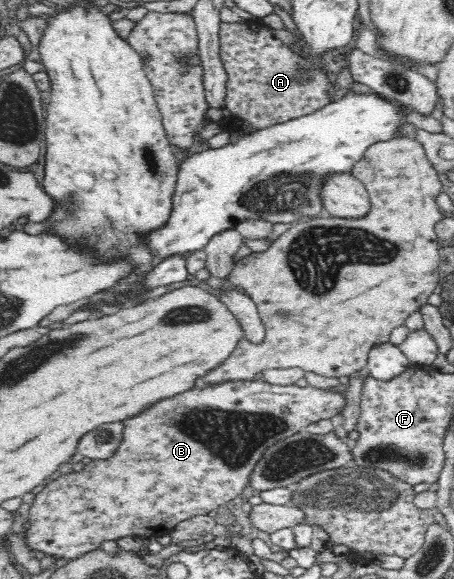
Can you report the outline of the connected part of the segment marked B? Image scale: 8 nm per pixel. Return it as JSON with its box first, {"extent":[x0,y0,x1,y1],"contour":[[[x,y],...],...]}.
{"extent":[23,379,345,562],"contour":[[[264,379],[225,380],[219,383],[206,383],[204,388],[192,386],[192,388],[184,390],[180,394],[176,394],[176,396],[162,398],[156,404],[146,406],[144,412],[138,412],[136,416],[130,416],[128,420],[122,422],[124,428],[120,444],[117,444],[117,449],[110,458],[106,458],[106,460],[92,460],[80,471],[62,473],[58,478],[42,486],[30,504],[23,541],[35,552],[42,552],[46,556],[64,558],[72,562],[74,559],[88,554],[88,552],[100,549],[100,545],[102,542],[106,542],[106,540],[114,540],[116,542],[126,538],[126,536],[141,538],[162,536],[174,530],[176,524],[184,522],[188,518],[198,515],[213,515],[219,506],[236,498],[242,492],[242,489],[248,485],[250,474],[252,474],[252,471],[258,465],[269,446],[274,446],[276,442],[280,442],[280,440],[284,440],[300,430],[304,430],[308,424],[332,418],[334,413],[339,413],[344,403],[345,400],[343,400],[342,393],[330,393],[328,389],[322,390],[310,385],[304,387],[298,387],[294,384],[277,385]]]}

